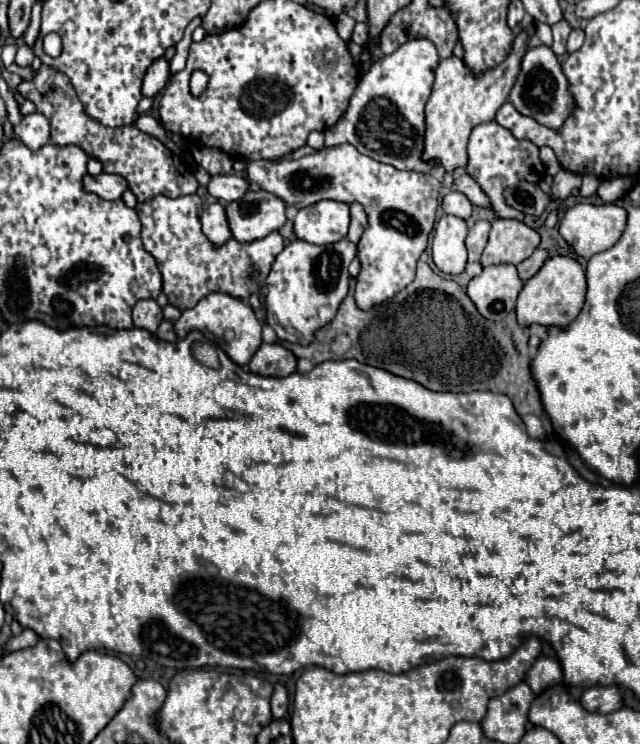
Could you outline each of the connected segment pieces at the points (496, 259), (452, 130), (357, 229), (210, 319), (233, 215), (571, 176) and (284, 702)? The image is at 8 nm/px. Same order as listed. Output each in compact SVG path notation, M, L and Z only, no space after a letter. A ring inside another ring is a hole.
M495 219L489 243L481 255L481 265L519 265L539 245L539 233L515 219Z
M521 31L513 41L513 51L509 53L509 57L499 67L489 69L479 77L473 77L473 73L457 57L449 57L439 63L435 71L435 85L425 105L427 129L423 161L437 161L437 167L443 167L447 173L453 173L455 169L467 165L469 135L477 125L493 121L499 107L507 101L509 89L513 87L513 81L519 73L521 57L527 49L527 39L527 33Z
M351 203L349 209L351 209L351 227L349 227L347 237L357 243L361 233L363 233L363 229L365 229L365 225L367 225L367 213L365 213L361 203Z
M211 293L211 295L203 297L195 307L185 309L181 313L179 321L175 323L177 337L185 337L187 331L191 331L191 329L199 329L211 343L219 345L237 365L247 365L251 361L251 357L257 353L259 345L263 343L263 339L261 339L261 323L257 321L253 309L247 303L237 301L237 299L233 299L233 297L225 295L225 293ZM225 329L231 329L235 333L231 343L227 343L223 339Z
M259 189L247 191L241 199L227 203L227 219L237 241L249 243L279 231L287 217L287 205L273 193Z
M561 169L555 179L553 179L553 195L557 199L567 199L571 195L573 189L579 189L581 187L581 175L575 175L575 173L569 173L565 169Z
M277 681L275 689L273 689L273 697L271 697L271 711L273 711L273 719L279 719L287 713L287 705L289 705L289 697L287 697L287 687Z

